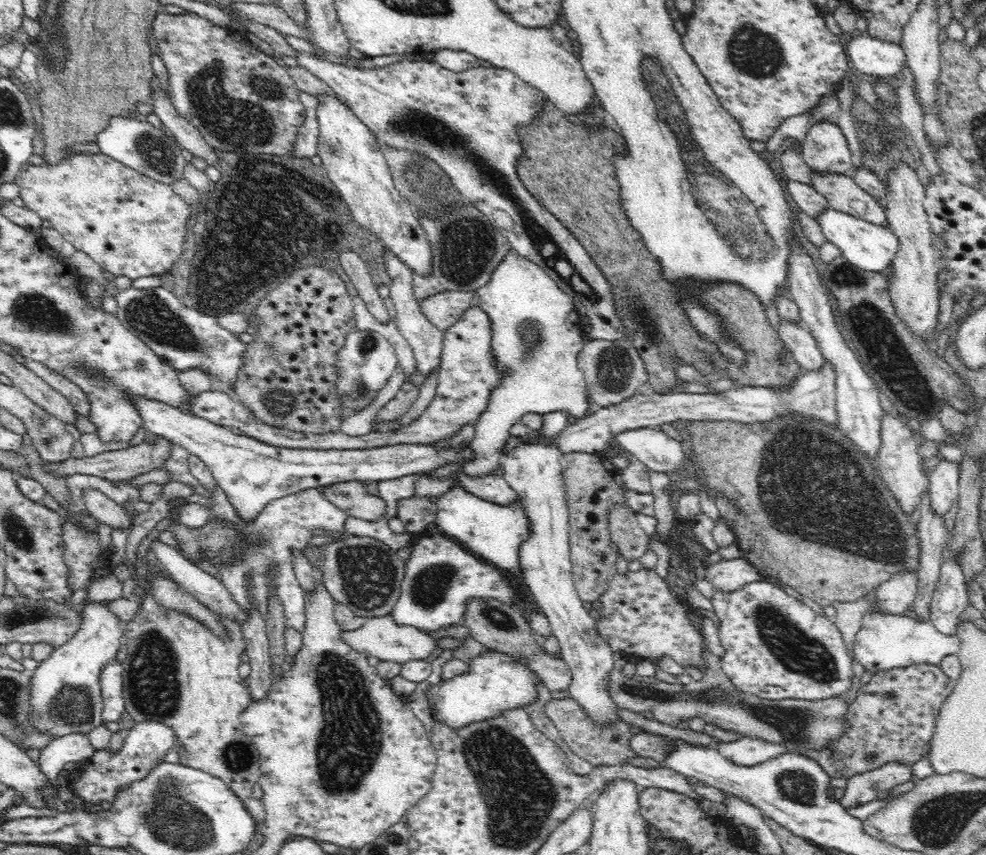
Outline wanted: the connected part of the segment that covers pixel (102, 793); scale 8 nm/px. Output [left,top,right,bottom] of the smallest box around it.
[72,721,177,806]

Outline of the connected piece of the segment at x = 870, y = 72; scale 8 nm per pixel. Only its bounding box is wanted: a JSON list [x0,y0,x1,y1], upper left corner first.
[846,36,907,81]

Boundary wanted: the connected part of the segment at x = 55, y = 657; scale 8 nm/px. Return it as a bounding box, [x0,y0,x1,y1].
[30,604,120,742]

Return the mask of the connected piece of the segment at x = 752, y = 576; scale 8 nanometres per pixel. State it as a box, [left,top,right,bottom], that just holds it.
[704,556,760,591]

